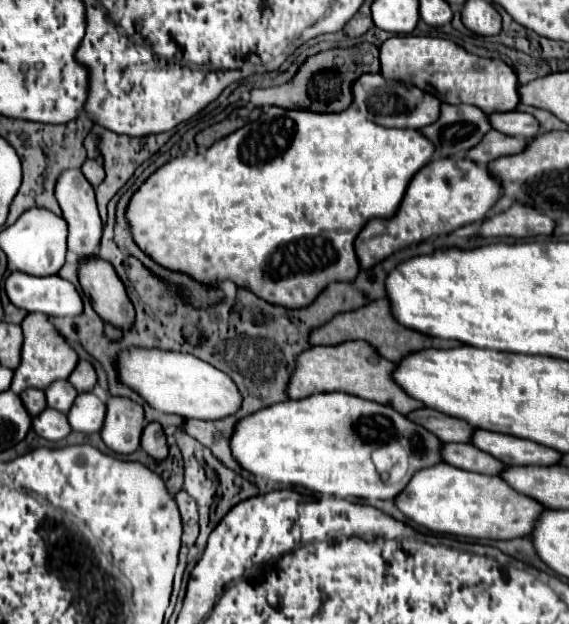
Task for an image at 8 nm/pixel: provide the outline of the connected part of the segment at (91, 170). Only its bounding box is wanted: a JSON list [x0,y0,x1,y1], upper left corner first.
[81,159,105,187]

